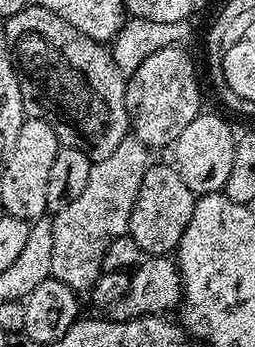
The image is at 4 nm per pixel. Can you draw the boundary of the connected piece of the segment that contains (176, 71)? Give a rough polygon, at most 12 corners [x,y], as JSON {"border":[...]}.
{"border":[[181,46],[127,78],[130,133],[170,147],[201,113],[195,62]]}

